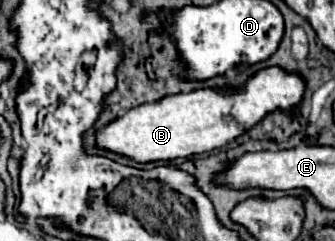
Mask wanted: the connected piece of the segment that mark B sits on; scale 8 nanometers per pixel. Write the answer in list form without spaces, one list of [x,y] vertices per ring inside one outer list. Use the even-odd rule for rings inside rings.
[[[268,67],[248,79],[242,91],[228,89],[220,93],[214,89],[198,89],[134,107],[96,131],[96,147],[118,153],[136,163],[184,159],[224,147],[274,109],[292,111],[302,95],[304,79],[300,75],[284,73],[280,67]]]

